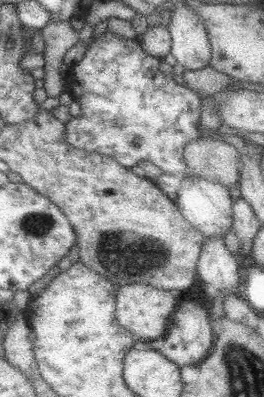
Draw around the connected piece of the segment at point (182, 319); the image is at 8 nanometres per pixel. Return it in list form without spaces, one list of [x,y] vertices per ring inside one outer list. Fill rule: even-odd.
[[[181,300],[170,319],[160,353],[180,368],[198,365],[211,352],[215,342],[211,319],[208,307],[196,300]]]

